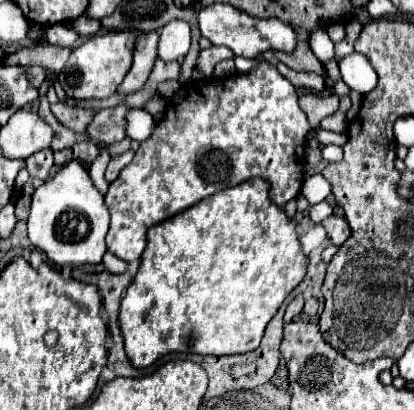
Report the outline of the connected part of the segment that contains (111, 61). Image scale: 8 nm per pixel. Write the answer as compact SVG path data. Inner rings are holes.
M121 31L121 33L95 35L85 43L81 43L77 49L73 49L65 65L65 71L59 73L59 83L67 93L67 97L73 97L77 101L89 101L89 99L105 99L117 93L127 71L131 69L133 45L135 35L129 31Z

